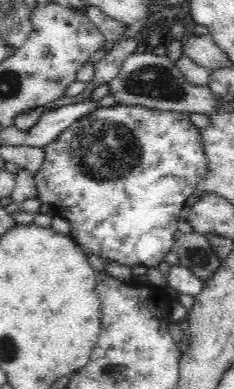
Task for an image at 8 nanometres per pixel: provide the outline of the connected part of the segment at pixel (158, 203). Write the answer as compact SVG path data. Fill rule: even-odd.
M112 105L111 107L100 107L91 113L79 118L72 126L62 131L54 142L50 142L45 147L44 160L42 166L33 176L38 191L37 198L44 204L51 204L54 214L66 219L70 224L70 237L81 251L92 253L96 258L107 262L111 260L120 266L132 269L133 266L143 266L157 269L159 264L164 261L164 257L173 250L175 244L174 234L180 222L180 210L185 207L188 196L192 196L198 182L208 174L206 171L206 151L202 145L199 128L190 121L190 114L187 112L172 112L146 108L143 106Z

